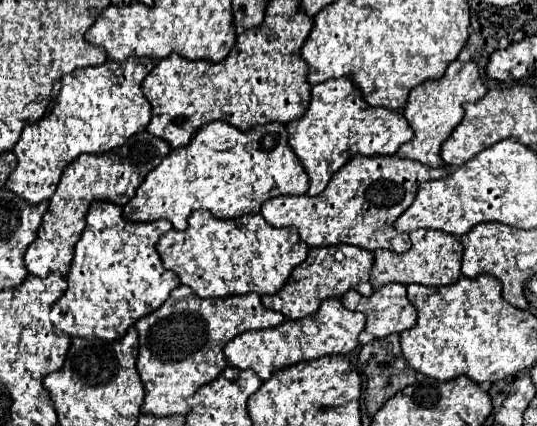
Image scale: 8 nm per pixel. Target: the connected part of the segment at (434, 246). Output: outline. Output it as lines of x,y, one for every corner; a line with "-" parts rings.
416,229
410,233
412,247
410,251
398,255
388,249
376,249
374,251
374,265
370,271
370,283
374,289
386,285
386,283
420,283
420,285
452,285
460,279
460,261
462,261
462,245
454,235
434,231
434,229

